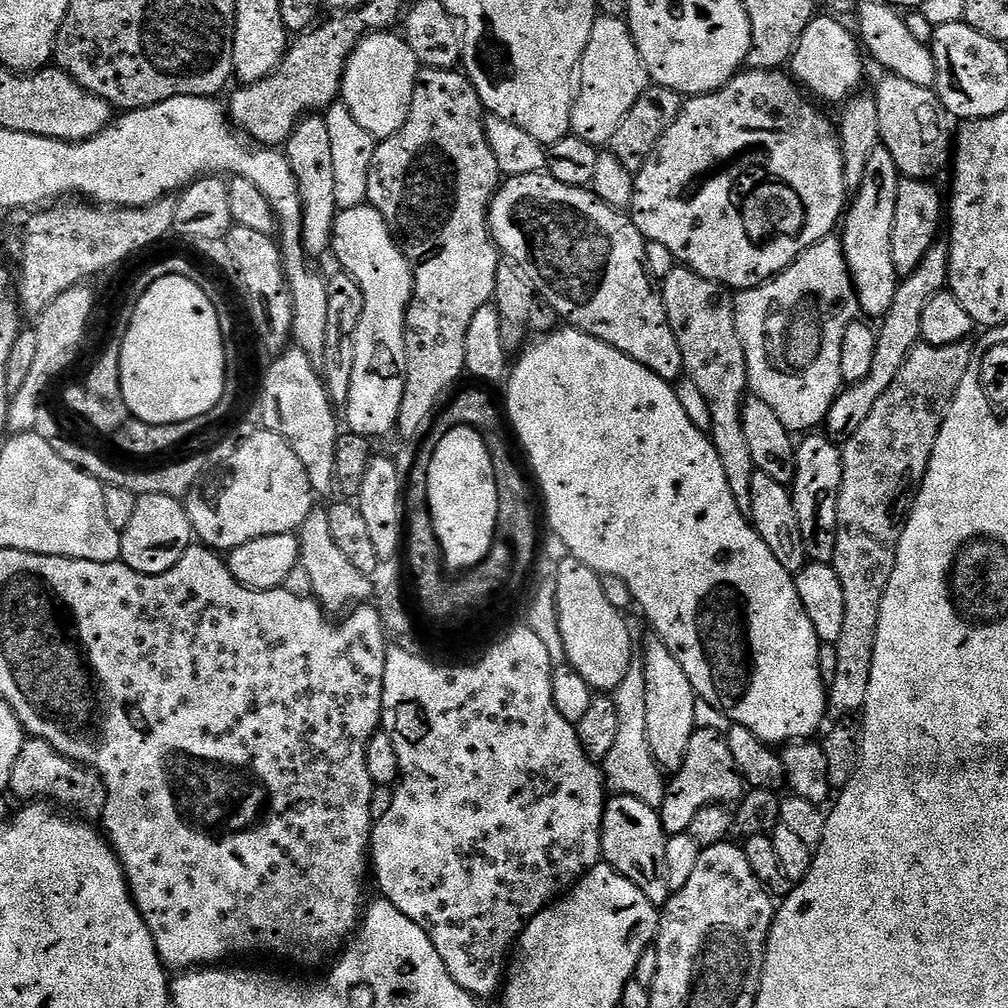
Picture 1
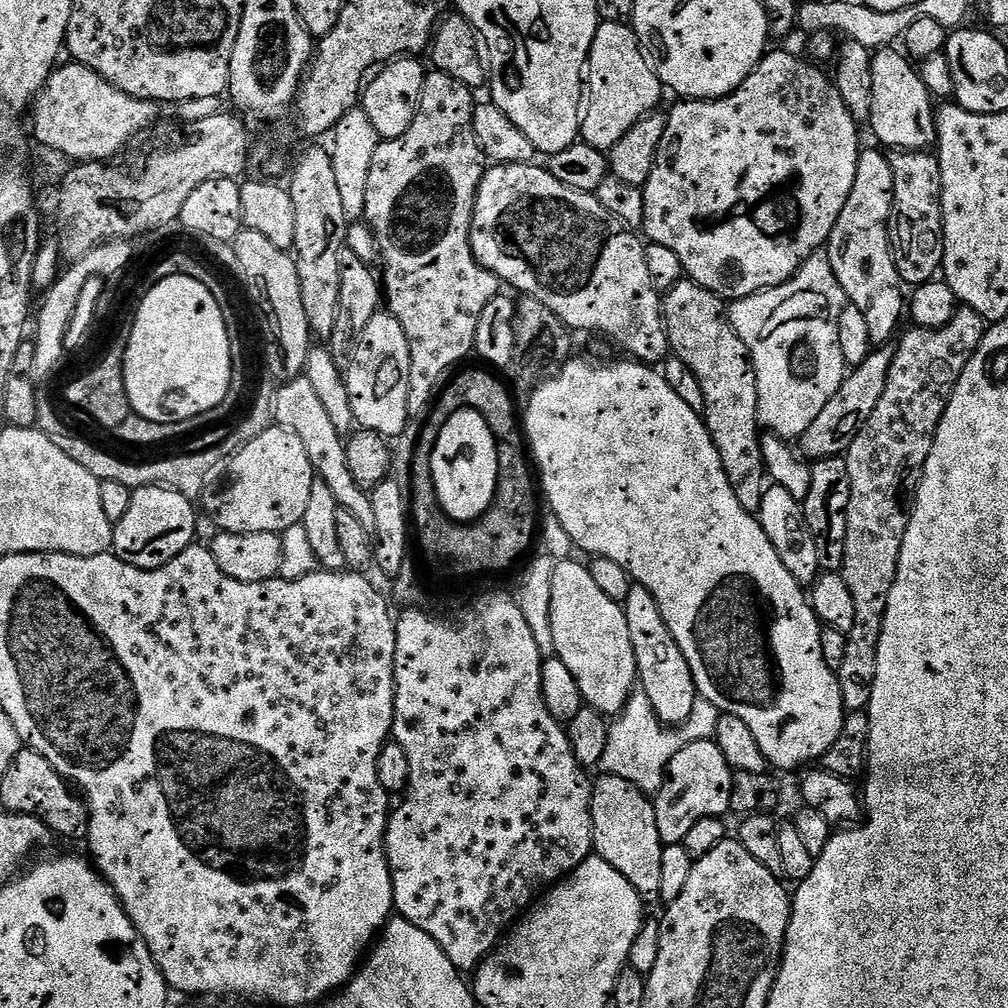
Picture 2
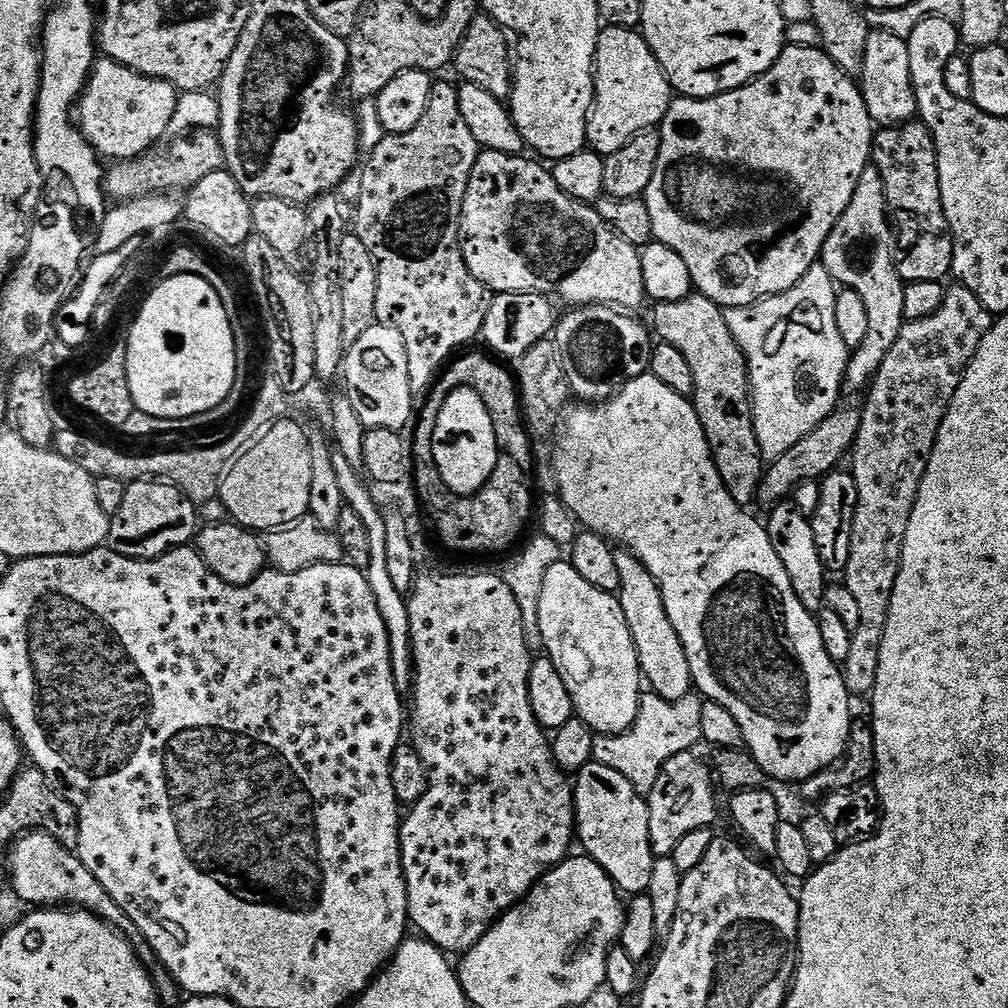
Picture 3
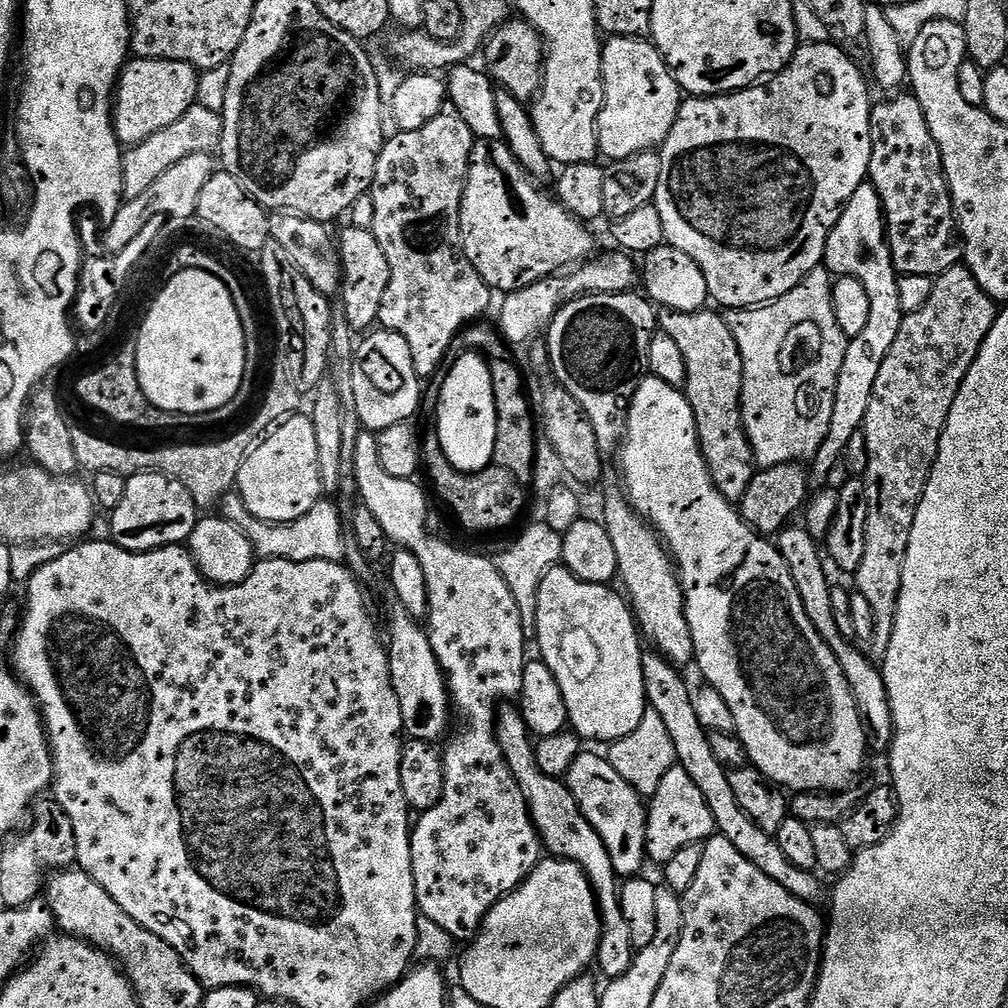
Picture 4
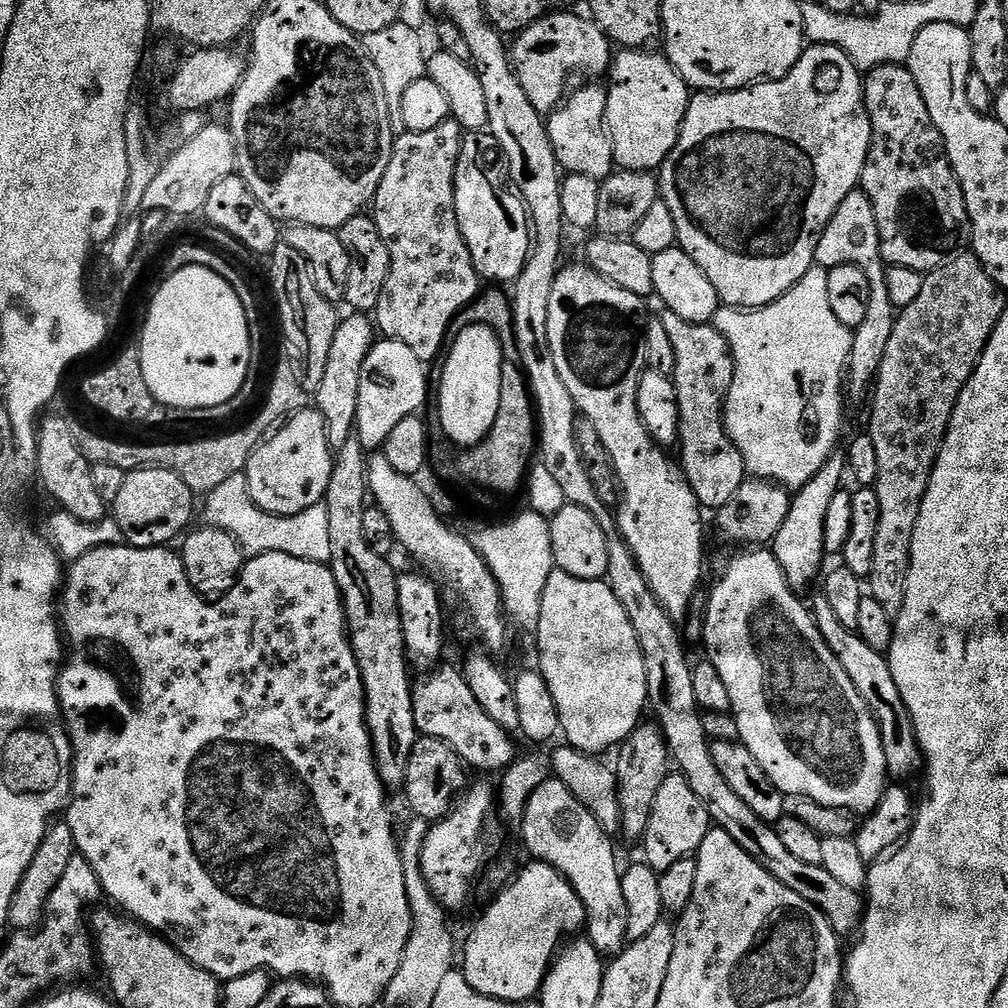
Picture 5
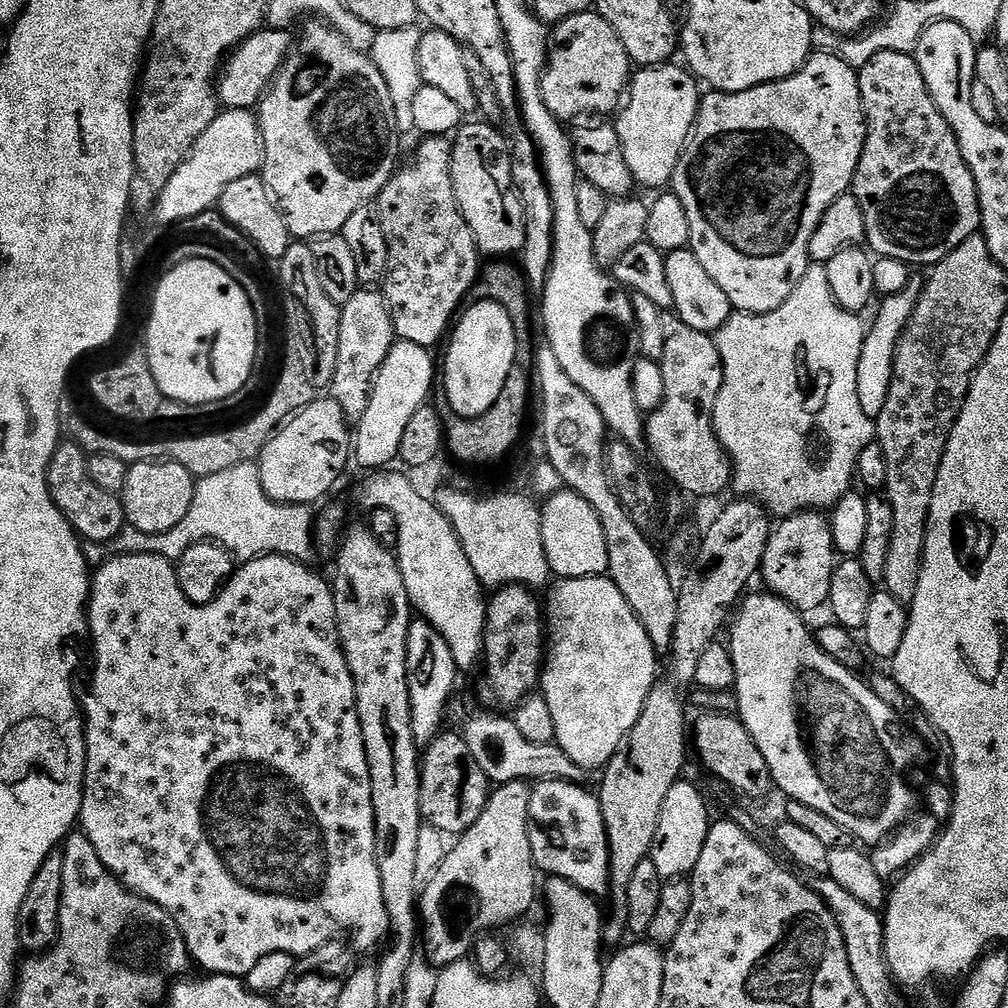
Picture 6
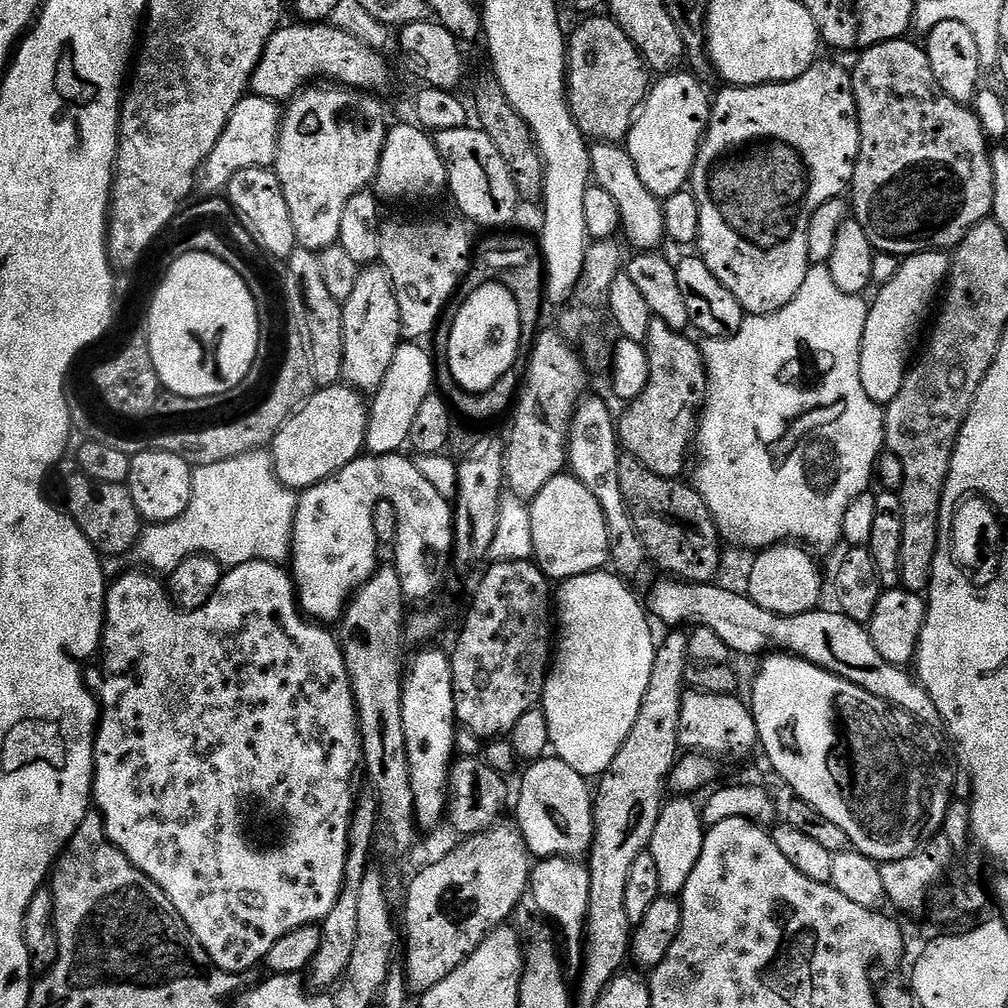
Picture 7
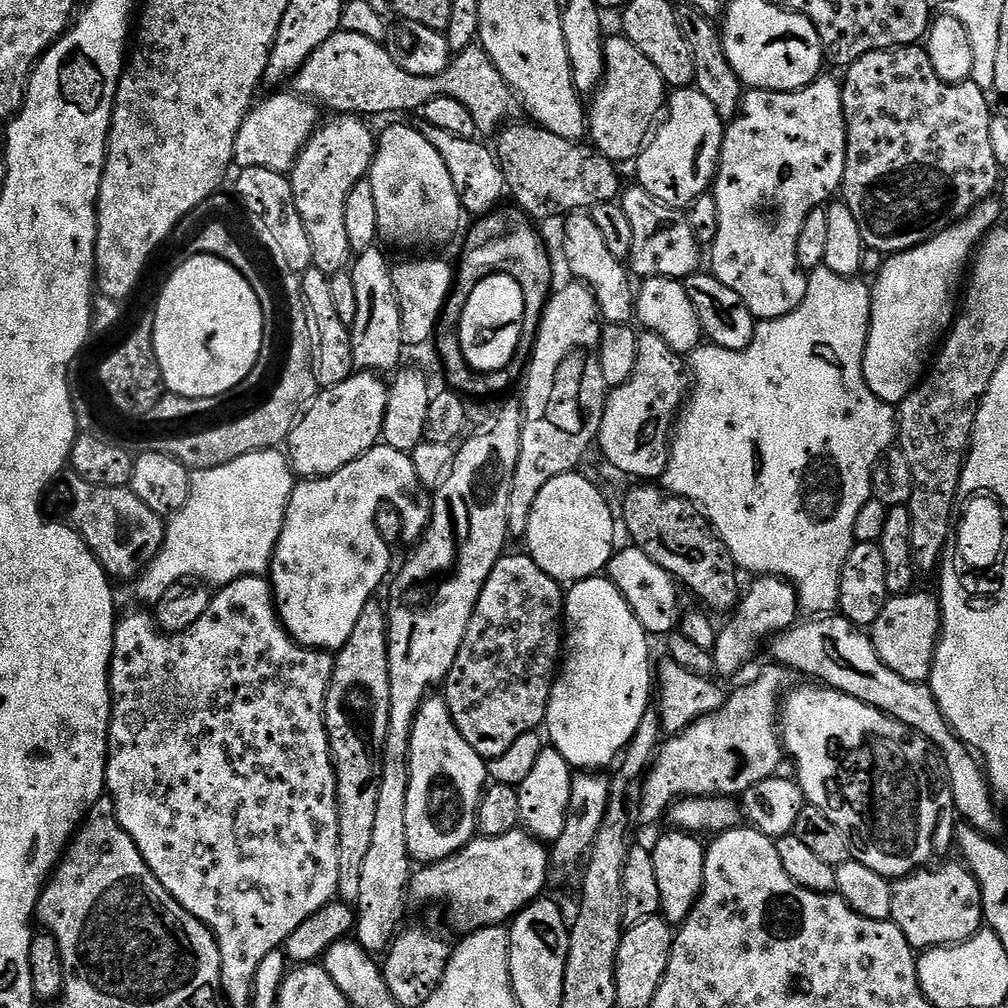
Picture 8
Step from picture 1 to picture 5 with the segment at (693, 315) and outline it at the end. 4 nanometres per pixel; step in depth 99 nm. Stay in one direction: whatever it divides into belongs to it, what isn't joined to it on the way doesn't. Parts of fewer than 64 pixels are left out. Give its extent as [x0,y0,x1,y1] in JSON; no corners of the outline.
[658,310,746,510]

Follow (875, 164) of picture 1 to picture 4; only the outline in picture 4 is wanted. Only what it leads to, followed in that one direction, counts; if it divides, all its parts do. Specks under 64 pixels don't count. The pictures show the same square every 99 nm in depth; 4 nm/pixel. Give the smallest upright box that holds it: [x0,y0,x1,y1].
[810,182,906,481]

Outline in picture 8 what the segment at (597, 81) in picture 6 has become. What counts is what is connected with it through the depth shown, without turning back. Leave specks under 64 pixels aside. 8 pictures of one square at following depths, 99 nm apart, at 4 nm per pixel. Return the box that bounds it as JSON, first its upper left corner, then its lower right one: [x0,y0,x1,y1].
[586,34,666,166]

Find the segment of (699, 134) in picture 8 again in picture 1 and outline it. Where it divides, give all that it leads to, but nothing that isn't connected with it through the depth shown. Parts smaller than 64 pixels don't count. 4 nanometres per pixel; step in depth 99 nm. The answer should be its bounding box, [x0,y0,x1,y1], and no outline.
[571,15,650,146]

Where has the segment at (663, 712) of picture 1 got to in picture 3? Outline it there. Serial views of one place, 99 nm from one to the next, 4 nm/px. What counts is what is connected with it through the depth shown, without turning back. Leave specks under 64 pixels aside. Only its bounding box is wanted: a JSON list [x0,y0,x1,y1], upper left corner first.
[614,551,694,702]

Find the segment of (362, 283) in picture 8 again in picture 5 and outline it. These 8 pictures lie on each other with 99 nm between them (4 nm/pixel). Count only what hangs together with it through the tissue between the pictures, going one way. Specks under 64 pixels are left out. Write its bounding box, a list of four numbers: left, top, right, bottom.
[314,314,378,450]

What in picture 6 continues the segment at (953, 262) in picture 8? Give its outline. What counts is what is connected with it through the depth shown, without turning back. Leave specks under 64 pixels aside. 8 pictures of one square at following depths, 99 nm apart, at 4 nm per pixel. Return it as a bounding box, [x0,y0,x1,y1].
[858,278,921,420]

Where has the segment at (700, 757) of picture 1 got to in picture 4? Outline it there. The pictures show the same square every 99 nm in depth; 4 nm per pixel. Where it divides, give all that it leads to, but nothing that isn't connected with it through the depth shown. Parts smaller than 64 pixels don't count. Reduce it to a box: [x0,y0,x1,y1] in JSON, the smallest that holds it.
[646,766,716,866]

